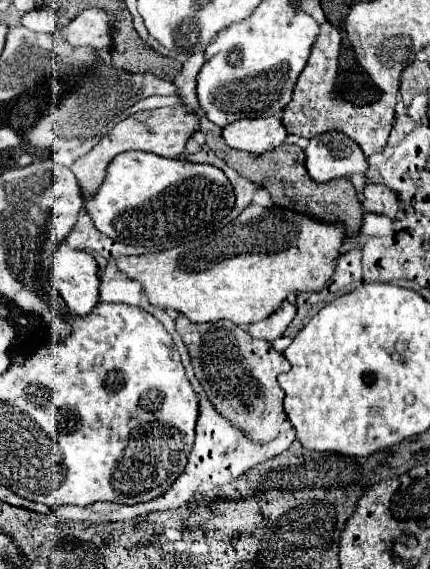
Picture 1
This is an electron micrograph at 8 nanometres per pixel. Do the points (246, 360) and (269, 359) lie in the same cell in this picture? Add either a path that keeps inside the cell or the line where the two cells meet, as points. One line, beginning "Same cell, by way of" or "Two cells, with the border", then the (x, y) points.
Same cell, by way of (266, 361)

